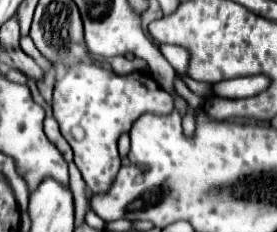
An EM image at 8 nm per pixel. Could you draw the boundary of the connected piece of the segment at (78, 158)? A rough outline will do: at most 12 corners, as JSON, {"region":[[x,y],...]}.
{"region":[[91,62],[55,84],[53,116],[93,194],[121,160],[117,140],[173,98],[139,70]]}

